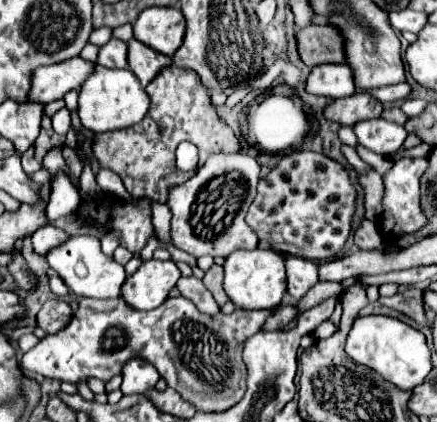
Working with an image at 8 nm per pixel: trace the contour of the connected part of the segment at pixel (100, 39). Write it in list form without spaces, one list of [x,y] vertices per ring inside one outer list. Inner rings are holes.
[[[101,26],[101,28],[95,28],[93,30],[93,34],[91,34],[91,44],[97,44],[97,46],[103,46],[109,38],[111,38],[111,34],[113,34],[113,30],[111,28],[107,28],[107,26]]]

